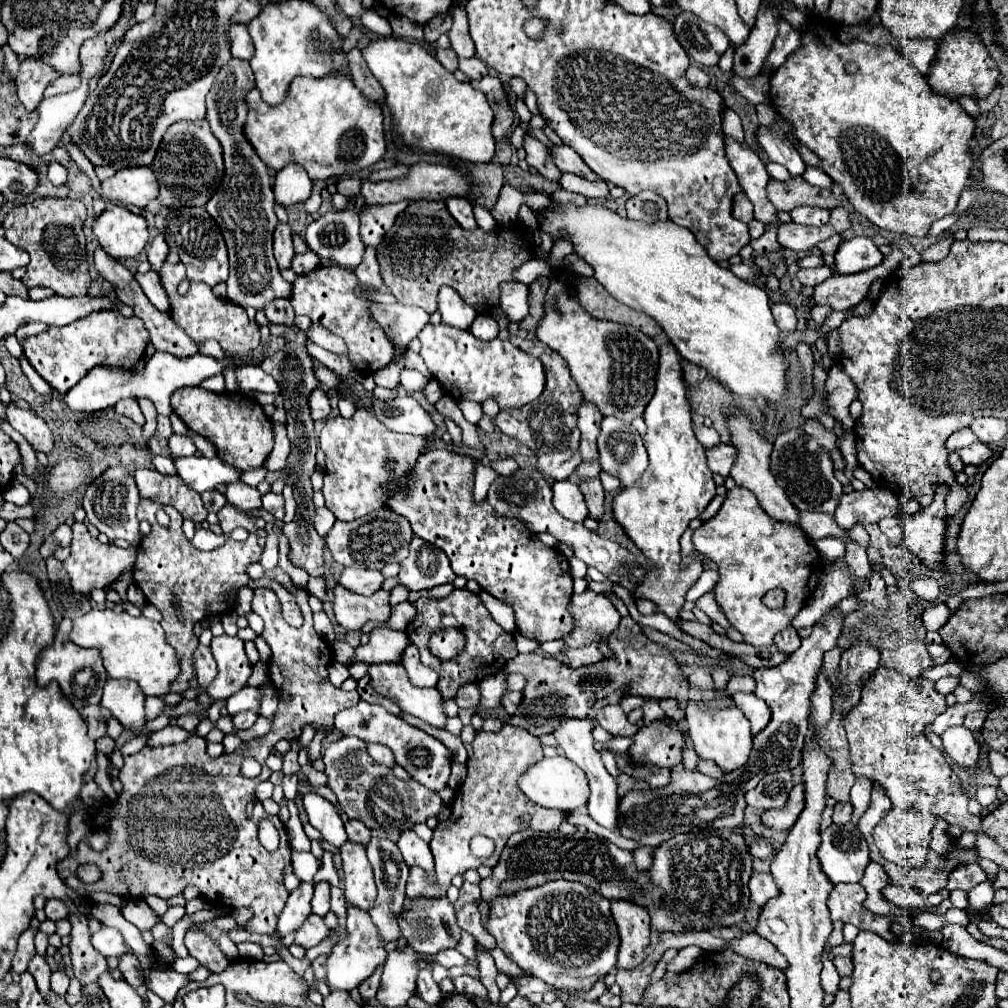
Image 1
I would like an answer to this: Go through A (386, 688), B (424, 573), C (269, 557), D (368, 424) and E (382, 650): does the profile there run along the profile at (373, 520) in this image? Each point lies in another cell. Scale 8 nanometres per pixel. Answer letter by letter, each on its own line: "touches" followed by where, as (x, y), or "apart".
A: apart
B: touches (408, 548)
C: apart
D: touches (362, 516)
E: apart

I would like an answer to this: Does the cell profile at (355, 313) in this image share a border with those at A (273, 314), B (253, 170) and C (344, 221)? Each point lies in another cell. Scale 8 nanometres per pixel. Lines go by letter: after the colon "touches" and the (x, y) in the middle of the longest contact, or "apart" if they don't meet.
A: touches (292, 306)
B: touches (291, 290)
C: touches (339, 265)

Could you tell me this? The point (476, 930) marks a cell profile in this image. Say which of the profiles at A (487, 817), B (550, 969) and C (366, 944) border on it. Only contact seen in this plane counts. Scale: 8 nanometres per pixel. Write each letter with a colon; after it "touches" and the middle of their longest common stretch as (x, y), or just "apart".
A: apart
B: touches (491, 936)
C: apart

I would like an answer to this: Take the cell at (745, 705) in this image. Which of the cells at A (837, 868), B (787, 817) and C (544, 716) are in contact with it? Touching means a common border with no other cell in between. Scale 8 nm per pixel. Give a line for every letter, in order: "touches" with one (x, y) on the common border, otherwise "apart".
A: apart
B: apart
C: touches (744, 692)

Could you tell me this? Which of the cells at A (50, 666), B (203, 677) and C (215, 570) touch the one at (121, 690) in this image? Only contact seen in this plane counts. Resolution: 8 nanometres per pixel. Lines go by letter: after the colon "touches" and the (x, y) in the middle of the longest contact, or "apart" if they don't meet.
A: touches (102, 690)
B: apart
C: apart

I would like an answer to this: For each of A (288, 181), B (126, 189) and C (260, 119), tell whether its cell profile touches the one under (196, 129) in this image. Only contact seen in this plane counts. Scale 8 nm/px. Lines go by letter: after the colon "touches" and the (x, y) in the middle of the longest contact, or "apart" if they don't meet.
A: apart
B: touches (156, 179)
C: apart

